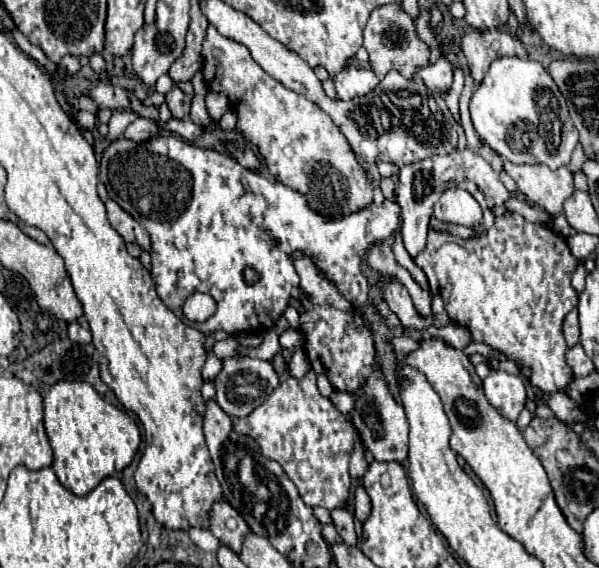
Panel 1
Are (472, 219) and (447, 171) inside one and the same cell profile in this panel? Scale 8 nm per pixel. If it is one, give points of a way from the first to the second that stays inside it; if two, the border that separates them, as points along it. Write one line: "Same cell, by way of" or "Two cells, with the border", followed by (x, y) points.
Two cells, with the border (433, 217), (434, 206), (441, 198), (441, 195), (447, 189), (455, 187), (469, 191), (479, 202), (483, 210)

